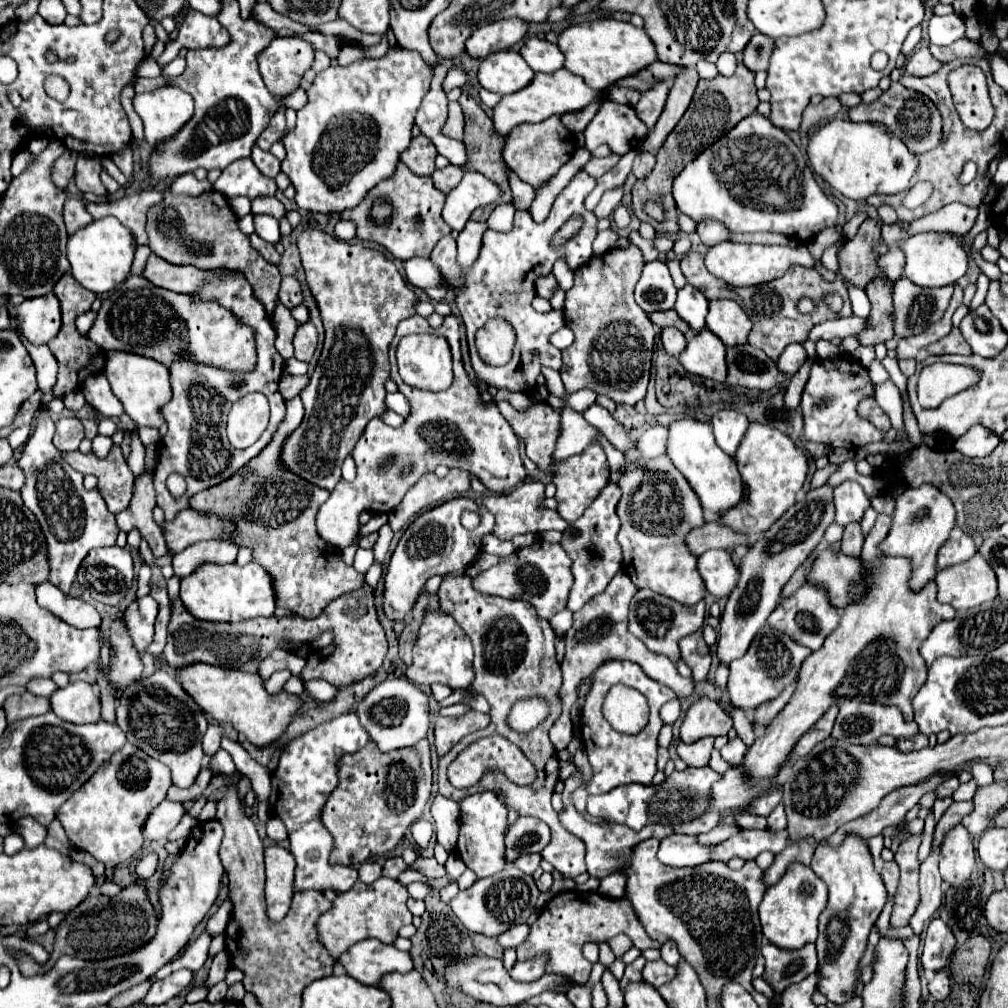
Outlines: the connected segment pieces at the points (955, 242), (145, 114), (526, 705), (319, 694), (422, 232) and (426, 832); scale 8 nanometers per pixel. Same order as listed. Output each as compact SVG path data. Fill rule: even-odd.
M925 232L917 236L909 236L907 242L901 244L905 252L905 276L925 288L935 288L935 286L953 286L967 270L967 250L963 248L961 240L949 234L939 234L939 232Z
M171 84L153 92L135 94L133 106L143 120L149 146L171 138L193 116L193 96Z
M529 696L529 698L521 698L519 702L513 704L507 724L509 724L509 728L513 728L517 732L531 732L547 716L549 716L549 702L545 702L545 698L541 698L541 696Z
M309 680L309 682L305 682L305 690L313 696L313 698L317 698L317 700L321 700L321 702L329 702L329 700L333 700L335 698L335 694L337 694L337 688L333 688L331 684L327 684L327 682L317 682L317 680Z
M399 162L395 174L389 180L379 182L357 208L345 210L345 214L341 214L341 218L353 220L357 224L357 236L359 238L373 240L373 242L385 246L399 260L409 260L415 256L417 258L429 258L433 246L445 234L451 232L451 228L441 218L443 202L445 202L445 194L433 186L429 176L417 176L403 162ZM377 198L383 198L385 202L389 202L393 206L393 220L379 224L377 220L371 218L371 208L373 208L373 202Z
M419 820L411 826L412 838L415 844L418 844L418 846L422 848L428 846L433 833L433 825L426 820Z

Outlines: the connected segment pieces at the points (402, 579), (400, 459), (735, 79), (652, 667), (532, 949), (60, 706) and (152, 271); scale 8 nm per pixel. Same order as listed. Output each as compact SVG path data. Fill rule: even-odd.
M457 498L451 502L445 502L429 512L423 512L421 516L417 516L409 528L405 530L405 534L401 536L387 574L385 574L385 590L383 590L383 614L389 620L395 622L403 622L403 618L411 612L417 596L421 594L425 582L433 576L433 574L451 574L451 572L461 572L465 570L471 560L479 554L481 550L481 536L493 530L493 516L485 510L483 504L475 504L471 498ZM463 510L471 510L477 512L481 516L481 522L477 528L467 530L461 524L461 514Z
M413 316L403 320L397 326L397 334L389 346L389 362L391 362L391 378L399 386L399 392L409 400L411 412L401 426L394 428L385 424L379 417L373 418L365 428L363 436L359 438L357 446L353 448L353 460L357 464L357 478L353 482L341 480L335 490L331 492L329 500L321 506L317 514L317 530L321 538L331 542L337 548L345 548L359 530L357 516L361 510L371 512L389 512L393 510L405 496L405 492L417 484L425 474L433 474L439 464L447 468L461 468L477 476L487 490L501 494L511 490L525 478L525 468L517 448L517 436L509 422L499 414L497 406L487 406L479 394L479 388L467 376L461 360L459 350L459 322L457 318L445 316L439 328L429 326L423 316ZM434 330L437 336L447 339L451 354L453 368L453 384L443 392L425 392L403 384L397 374L395 364L395 348L397 342L407 332L425 332ZM413 464L415 470L407 480L397 478L401 466Z
M743 64L737 66L735 74L731 78L725 76L717 76L709 82L699 80L693 102L689 106L689 110L683 114L683 118L679 120L679 124L673 128L673 134L669 134L669 138L665 140L665 144L659 148L657 152L657 162L655 168L651 170L651 174L643 180L637 180L633 186L633 210L637 218L645 218L645 210L643 206L647 202L655 202L661 204L665 208L665 220L659 222L661 226L653 226L659 232L677 232L677 206L673 202L671 196L671 182L673 176L693 158L697 158L705 148L709 148L713 142L717 142L721 136L725 136L729 130L733 130L737 126L737 122L741 122L743 118L751 116L759 104L757 98L757 88L753 84L755 74L749 72Z
M621 570L609 582L605 592L593 596L581 610L577 610L573 614L573 626L565 634L565 644L567 646L565 646L565 658L561 662L563 686L561 686L559 694L561 694L561 700L563 700L563 712L561 712L559 720L553 724L553 728L549 732L551 742L559 752L567 748L567 744L573 736L571 708L577 704L577 686L581 686L581 682L585 682L585 678L589 678L605 660L621 658L621 660L631 660L631 662L639 664L649 678L653 678L653 680L669 686L671 690L675 690L675 694L679 698L687 698L693 692L693 680L683 678L669 658L649 652L633 634L629 634L629 630L627 630L627 610L629 610L629 602L635 594L637 594L637 586L633 586L633 580L629 578L629 574L625 574L625 570Z
M575 890L559 892L545 904L539 918L531 924L531 934L527 942L523 942L517 948L517 960L521 962L521 960L529 960L545 954L547 956L545 972L580 979L580 984L583 985L588 981L593 966L589 960L585 960L581 952L583 944L591 940L608 942L615 934L621 934L621 932L625 932L633 940L633 946L639 950L661 946L659 942L647 936L641 922L635 918L635 910L627 898L611 900L597 892L575 892Z
M69 682L51 694L51 710L65 722L89 724L101 718L99 694L89 682Z
M151 254L147 258L143 276L149 282L153 282L155 286L165 288L165 290L173 290L173 292L193 292L193 290L197 290L201 286L201 282L211 272L217 272L217 270L203 272L203 270L197 270L193 266L175 266L175 264L165 262L163 258Z

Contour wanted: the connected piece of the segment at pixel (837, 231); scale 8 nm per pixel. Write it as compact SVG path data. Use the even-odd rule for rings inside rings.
M837 224L837 226L823 228L823 230L821 230L821 232L815 236L815 244L811 244L811 246L809 246L811 254L813 254L815 258L821 258L823 250L825 250L829 244L837 242L841 236L843 236L843 232L841 232L841 226L839 226L839 224Z

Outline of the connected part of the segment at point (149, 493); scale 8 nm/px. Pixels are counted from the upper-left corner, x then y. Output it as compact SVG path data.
M143 470L143 474L137 476L135 480L135 492L133 492L129 508L117 514L117 526L123 532L139 530L141 538L147 540L153 556L161 558L167 554L167 548L165 548L161 530L153 520L153 508L155 508L153 480L151 480L151 474Z

